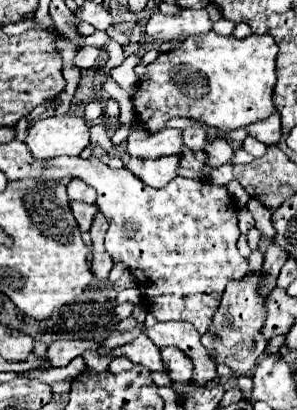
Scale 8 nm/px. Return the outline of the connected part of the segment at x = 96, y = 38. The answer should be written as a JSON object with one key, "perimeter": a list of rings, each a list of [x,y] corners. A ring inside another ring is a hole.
{"perimeter":[[[77,31],[77,35],[79,37],[83,37],[85,41],[83,43],[79,43],[79,45],[75,45],[76,47],[85,46],[85,45],[103,45],[107,40],[110,40],[109,36],[104,31],[95,31],[92,35],[89,36],[80,36],[79,32]]]}

